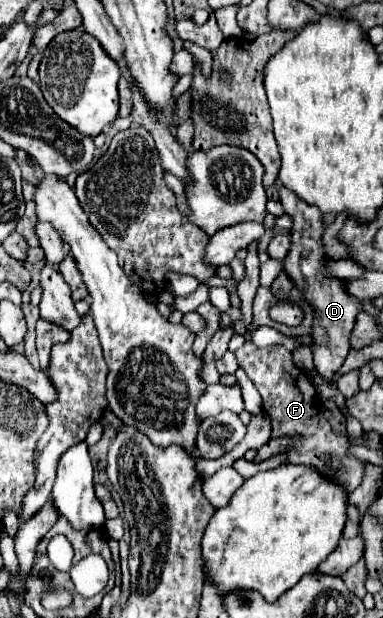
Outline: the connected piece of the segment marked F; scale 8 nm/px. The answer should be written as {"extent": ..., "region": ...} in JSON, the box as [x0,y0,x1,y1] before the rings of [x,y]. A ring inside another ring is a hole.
{"extent":[236,341,364,493],"region":[[[244,341],[244,345],[236,351],[236,359],[238,365],[246,371],[246,375],[256,385],[258,393],[262,395],[264,413],[272,421],[272,437],[294,435],[294,433],[304,435],[304,439],[292,449],[292,453],[288,451],[288,463],[304,463],[304,465],[318,467],[326,477],[334,477],[334,481],[342,481],[348,493],[354,491],[360,485],[364,463],[346,455],[348,439],[336,435],[330,423],[320,415],[320,401],[316,397],[316,391],[310,385],[308,377],[302,375],[300,369],[294,365],[290,351],[282,345],[260,349],[252,341]]]}

